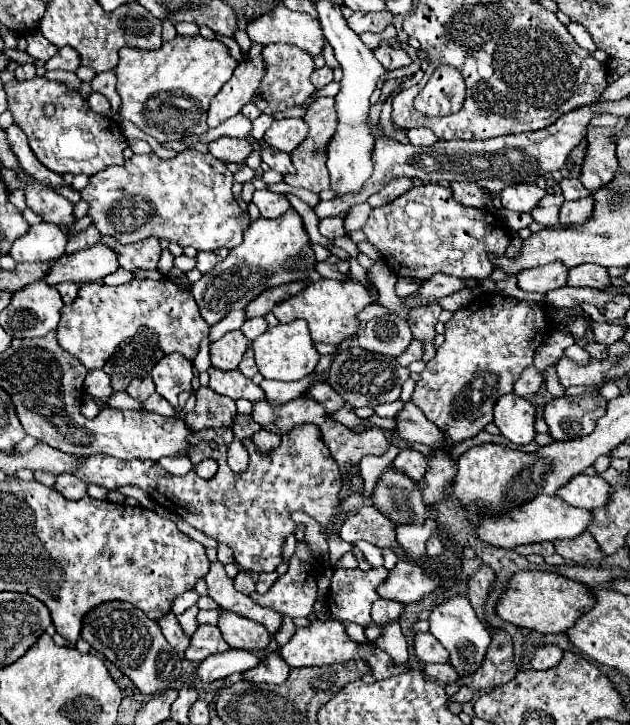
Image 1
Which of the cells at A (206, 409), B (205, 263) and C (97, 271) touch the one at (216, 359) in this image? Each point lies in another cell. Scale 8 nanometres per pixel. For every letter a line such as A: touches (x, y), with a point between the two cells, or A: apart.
A: apart
B: apart
C: apart

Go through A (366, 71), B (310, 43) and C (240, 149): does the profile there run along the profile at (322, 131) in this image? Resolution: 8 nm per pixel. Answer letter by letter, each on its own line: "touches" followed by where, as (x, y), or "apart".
A: touches (329, 141)
B: apart
C: apart

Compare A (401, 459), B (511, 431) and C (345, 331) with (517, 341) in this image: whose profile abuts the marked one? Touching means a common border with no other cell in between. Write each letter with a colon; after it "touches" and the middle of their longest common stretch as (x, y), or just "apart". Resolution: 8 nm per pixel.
A: touches (424, 470)
B: touches (495, 403)
C: apart

